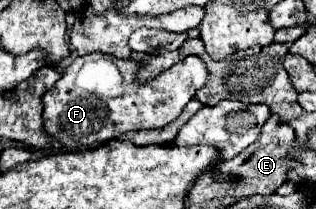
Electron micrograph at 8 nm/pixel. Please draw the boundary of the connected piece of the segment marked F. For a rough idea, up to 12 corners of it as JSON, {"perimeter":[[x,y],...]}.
{"perimeter":[[188,55],[148,83],[140,63],[76,57],[42,97],[68,151],[166,127],[208,81]]}

